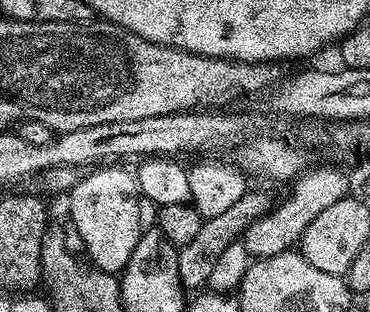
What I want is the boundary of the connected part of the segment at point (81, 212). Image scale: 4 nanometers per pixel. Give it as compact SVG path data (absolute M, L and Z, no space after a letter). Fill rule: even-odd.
M98 167L89 173L76 187L70 190L70 217L74 220L74 229L82 236L85 256L90 264L105 273L121 274L136 243L142 237L142 209L138 206L140 194L134 180L134 174L128 168Z

